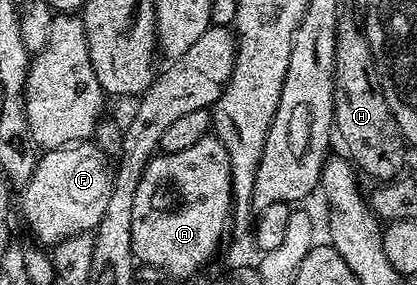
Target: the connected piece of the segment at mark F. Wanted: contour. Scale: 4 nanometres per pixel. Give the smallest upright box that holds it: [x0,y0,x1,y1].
[17,142,113,246]

